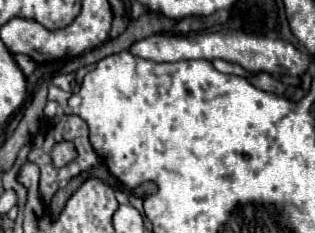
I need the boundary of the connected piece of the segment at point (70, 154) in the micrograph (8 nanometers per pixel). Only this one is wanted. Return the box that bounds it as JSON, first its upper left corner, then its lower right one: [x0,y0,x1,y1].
[52,141,76,167]

